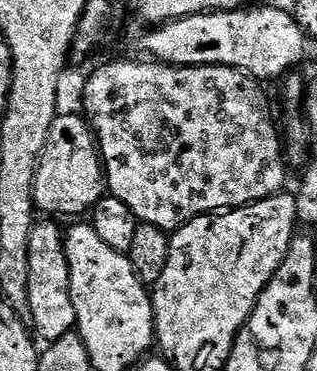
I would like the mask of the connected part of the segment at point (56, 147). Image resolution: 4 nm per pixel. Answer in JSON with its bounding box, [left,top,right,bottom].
[33,113,105,217]

